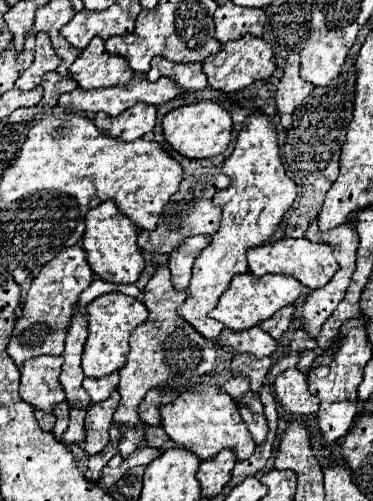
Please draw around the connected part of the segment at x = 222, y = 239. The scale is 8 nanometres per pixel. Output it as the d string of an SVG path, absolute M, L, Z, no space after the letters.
M251 113L247 117L235 151L223 163L221 171L233 181L229 189L217 193L213 199L215 205L221 207L221 225L219 231L211 237L211 243L197 257L187 299L179 307L179 317L189 321L189 325L209 341L215 341L223 329L221 323L209 319L209 311L217 307L219 297L229 287L233 275L249 271L245 257L247 249L265 245L271 239L283 215L291 209L297 197L297 185L287 177L279 157L275 125L263 113Z

